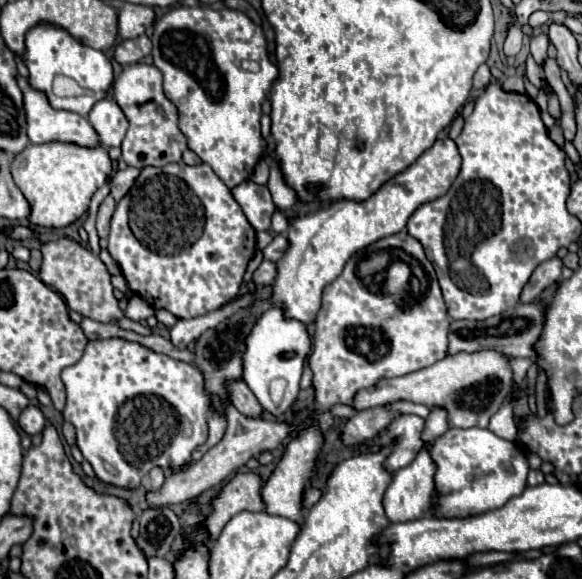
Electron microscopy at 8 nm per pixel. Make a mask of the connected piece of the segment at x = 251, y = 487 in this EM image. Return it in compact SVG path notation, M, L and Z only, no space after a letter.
M236 474L222 492L214 498L212 510L206 514L206 528L210 532L208 546L216 542L218 534L222 532L224 524L238 512L250 510L250 512L262 512L264 502L260 496L262 484L256 474Z

